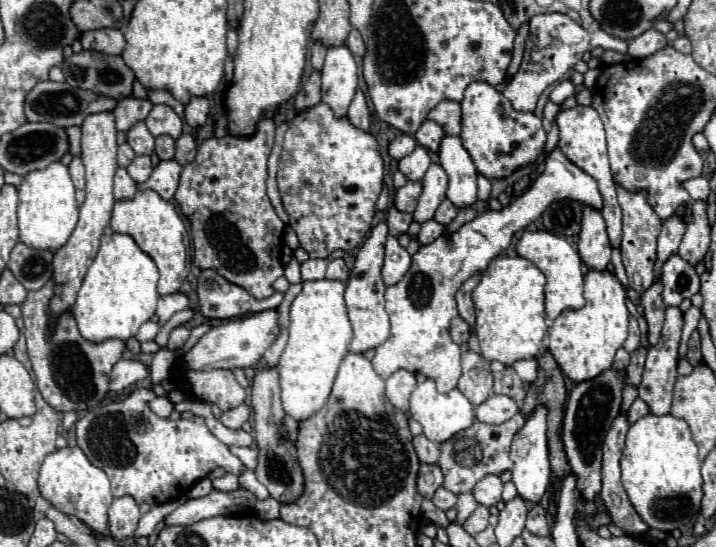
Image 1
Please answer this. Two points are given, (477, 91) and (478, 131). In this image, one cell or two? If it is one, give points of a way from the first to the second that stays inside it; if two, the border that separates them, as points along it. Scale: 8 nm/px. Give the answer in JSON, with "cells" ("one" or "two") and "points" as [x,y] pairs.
{"cells":"one","points":[[484,88],[482,127]]}

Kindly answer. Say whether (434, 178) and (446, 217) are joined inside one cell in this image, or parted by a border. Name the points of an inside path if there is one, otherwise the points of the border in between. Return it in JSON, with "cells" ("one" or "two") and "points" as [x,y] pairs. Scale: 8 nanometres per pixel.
{"cells":"two","points":[[434,219],[434,214],[436,213],[438,206],[440,206],[440,204],[447,197]]}

